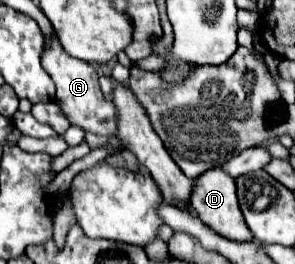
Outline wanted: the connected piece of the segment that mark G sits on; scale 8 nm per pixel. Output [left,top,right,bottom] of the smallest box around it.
[41,38,117,136]

